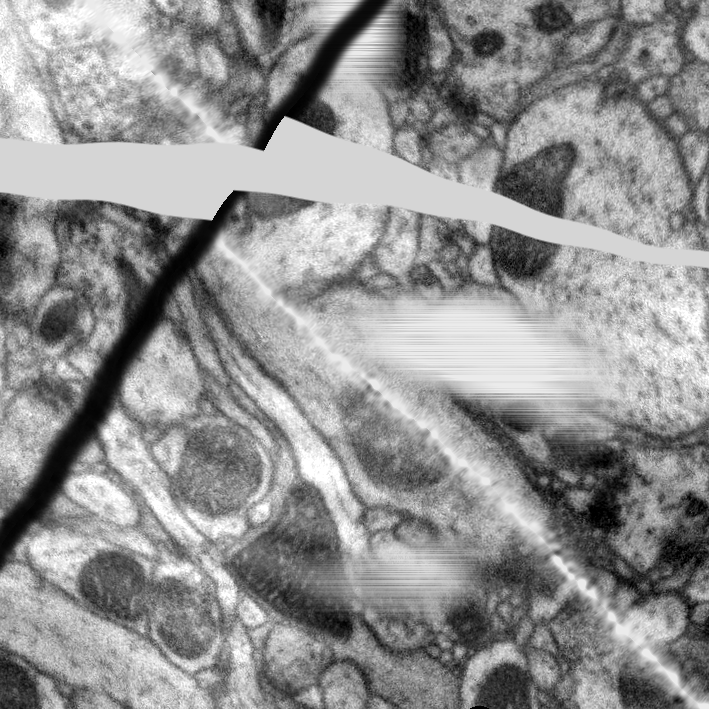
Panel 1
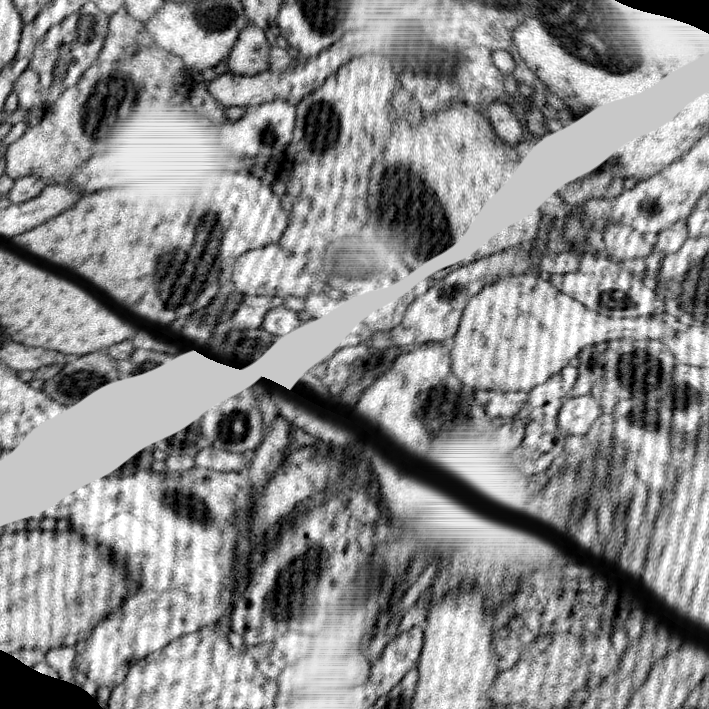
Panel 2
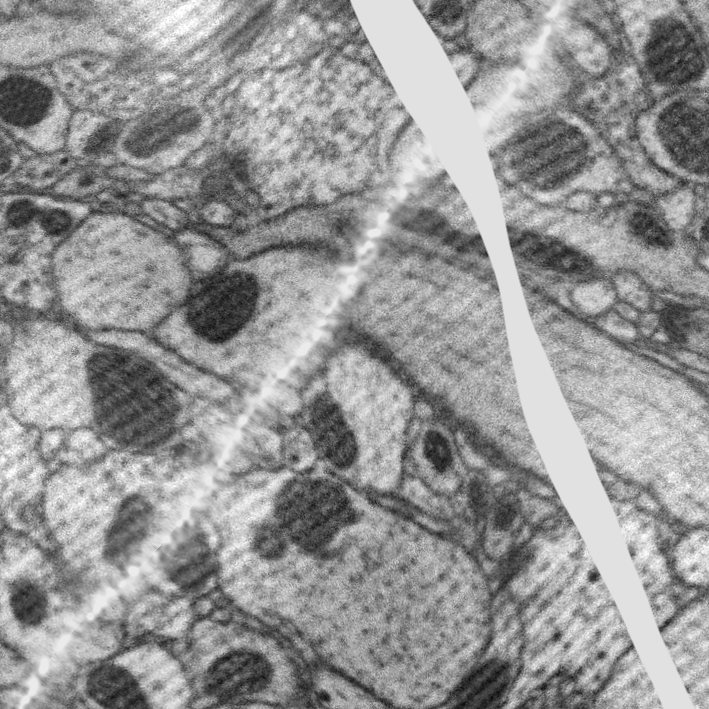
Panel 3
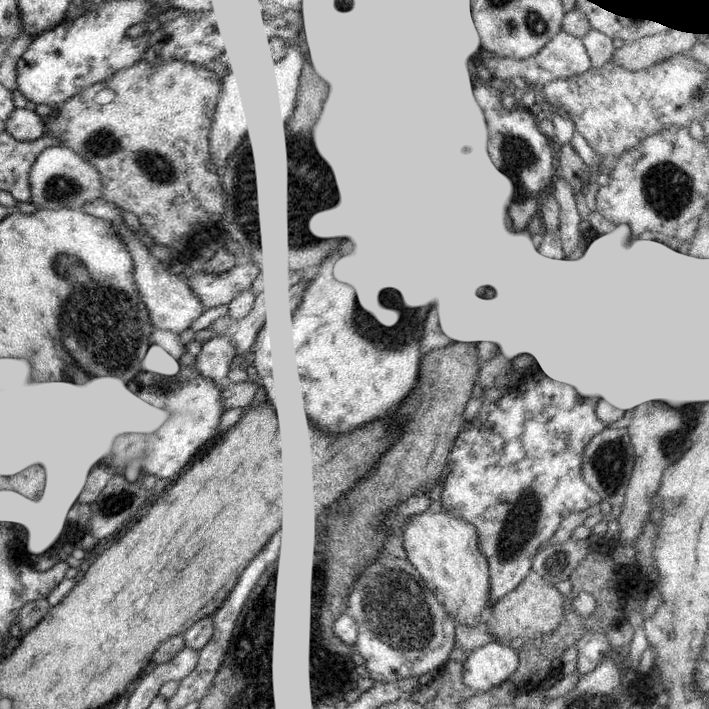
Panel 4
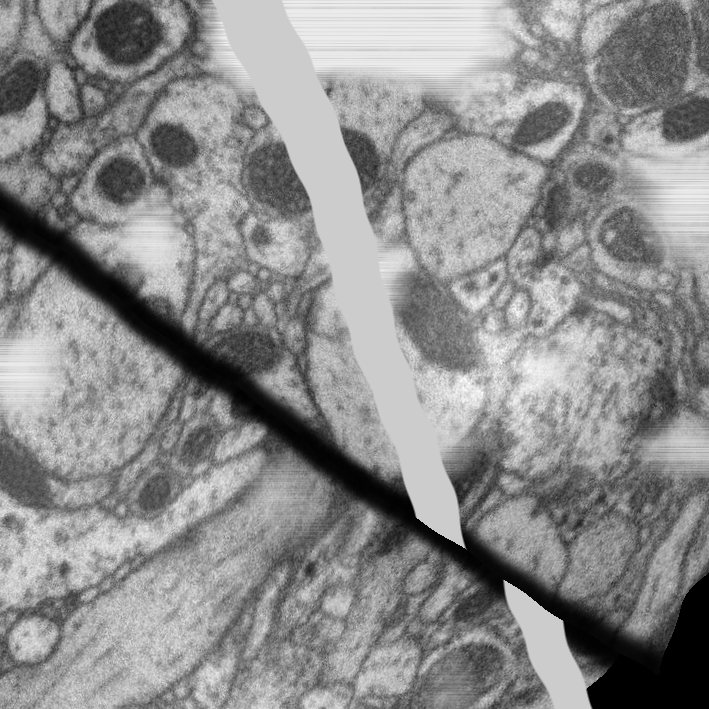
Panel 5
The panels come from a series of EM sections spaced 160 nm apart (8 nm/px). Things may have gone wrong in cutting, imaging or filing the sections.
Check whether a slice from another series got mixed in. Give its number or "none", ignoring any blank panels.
none

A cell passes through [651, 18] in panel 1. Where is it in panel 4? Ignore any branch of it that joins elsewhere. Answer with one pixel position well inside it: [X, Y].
[26, 126]

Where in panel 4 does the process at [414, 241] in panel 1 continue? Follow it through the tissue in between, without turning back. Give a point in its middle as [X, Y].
[244, 338]

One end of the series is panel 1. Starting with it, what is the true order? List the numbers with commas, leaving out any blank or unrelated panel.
1, 4, 3, 5, 2

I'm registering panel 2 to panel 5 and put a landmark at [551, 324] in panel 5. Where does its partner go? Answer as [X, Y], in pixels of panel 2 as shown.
[535, 459]

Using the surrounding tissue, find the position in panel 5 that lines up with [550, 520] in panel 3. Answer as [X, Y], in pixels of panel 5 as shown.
[118, 541]

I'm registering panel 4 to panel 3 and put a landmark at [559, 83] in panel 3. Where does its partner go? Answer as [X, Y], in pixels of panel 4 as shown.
[472, 640]

